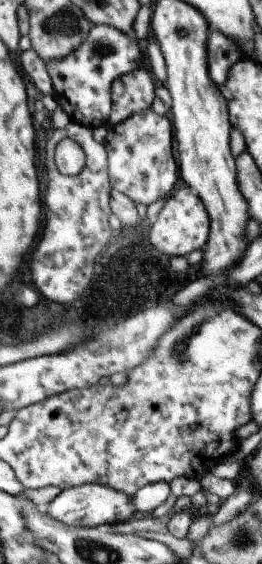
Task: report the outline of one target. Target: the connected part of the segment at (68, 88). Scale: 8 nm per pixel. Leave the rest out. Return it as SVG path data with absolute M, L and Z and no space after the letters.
M94 25L77 50L63 59L48 62L55 100L76 123L93 129L109 126L114 106L114 82L127 73L143 68L145 60L143 44L135 36L111 25Z

